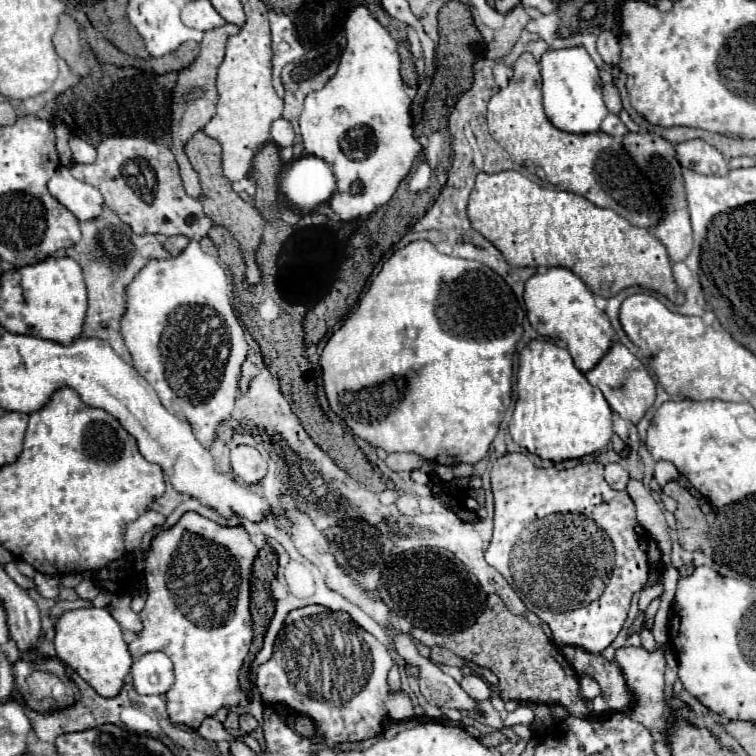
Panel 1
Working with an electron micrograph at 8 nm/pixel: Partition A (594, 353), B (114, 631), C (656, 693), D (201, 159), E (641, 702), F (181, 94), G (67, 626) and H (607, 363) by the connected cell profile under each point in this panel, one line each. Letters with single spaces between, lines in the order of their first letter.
A
B G
C E
D
F
H

